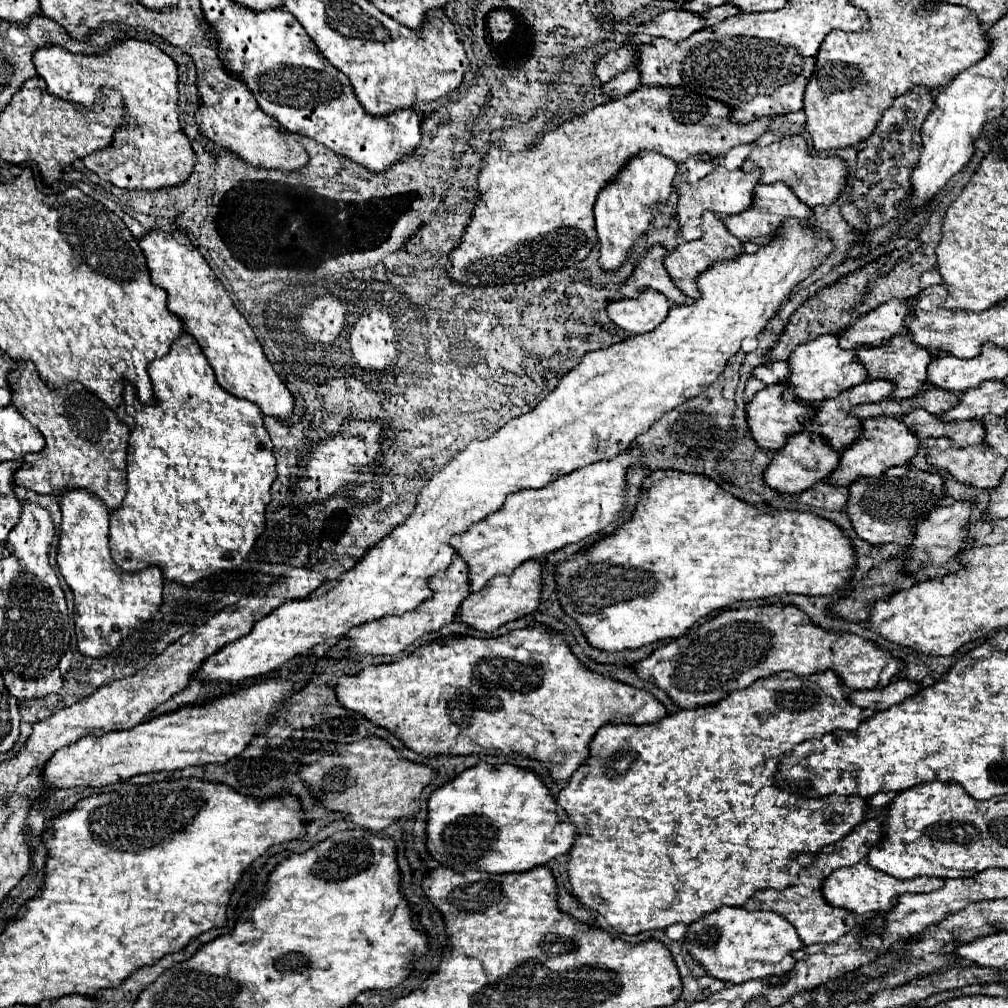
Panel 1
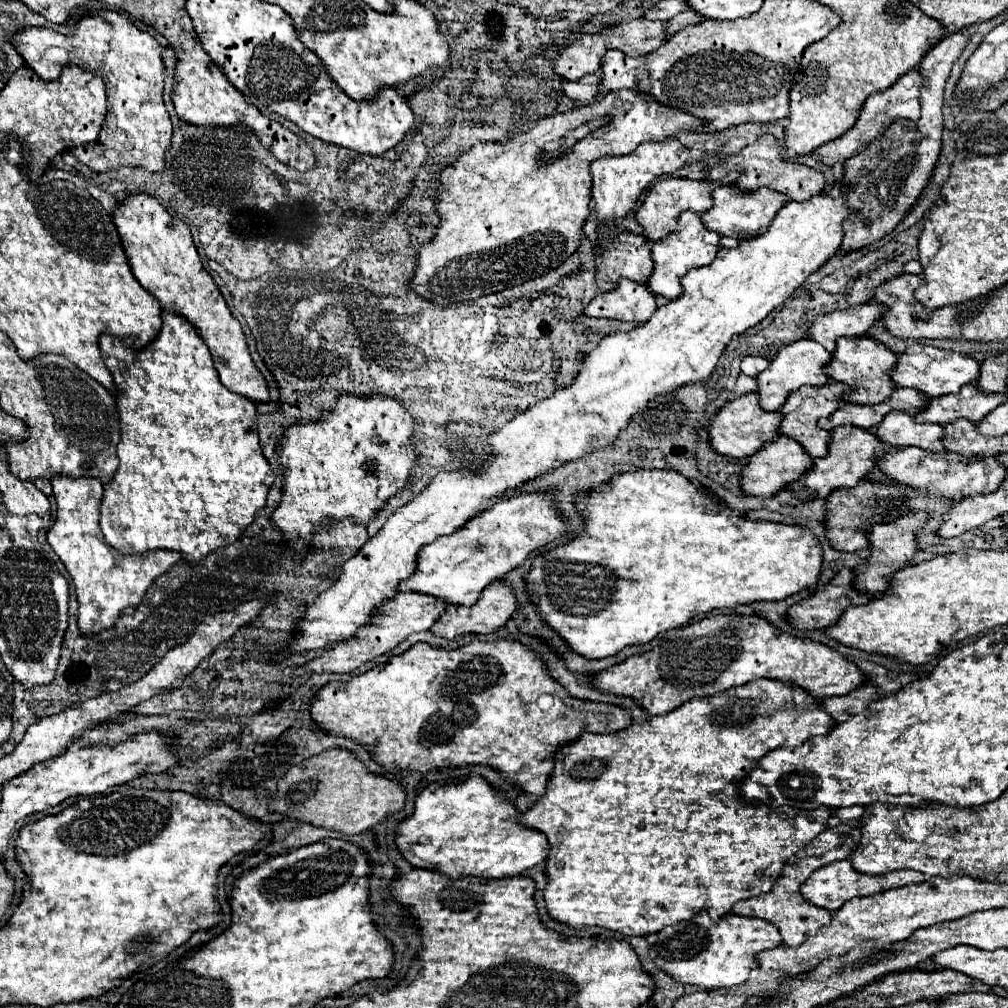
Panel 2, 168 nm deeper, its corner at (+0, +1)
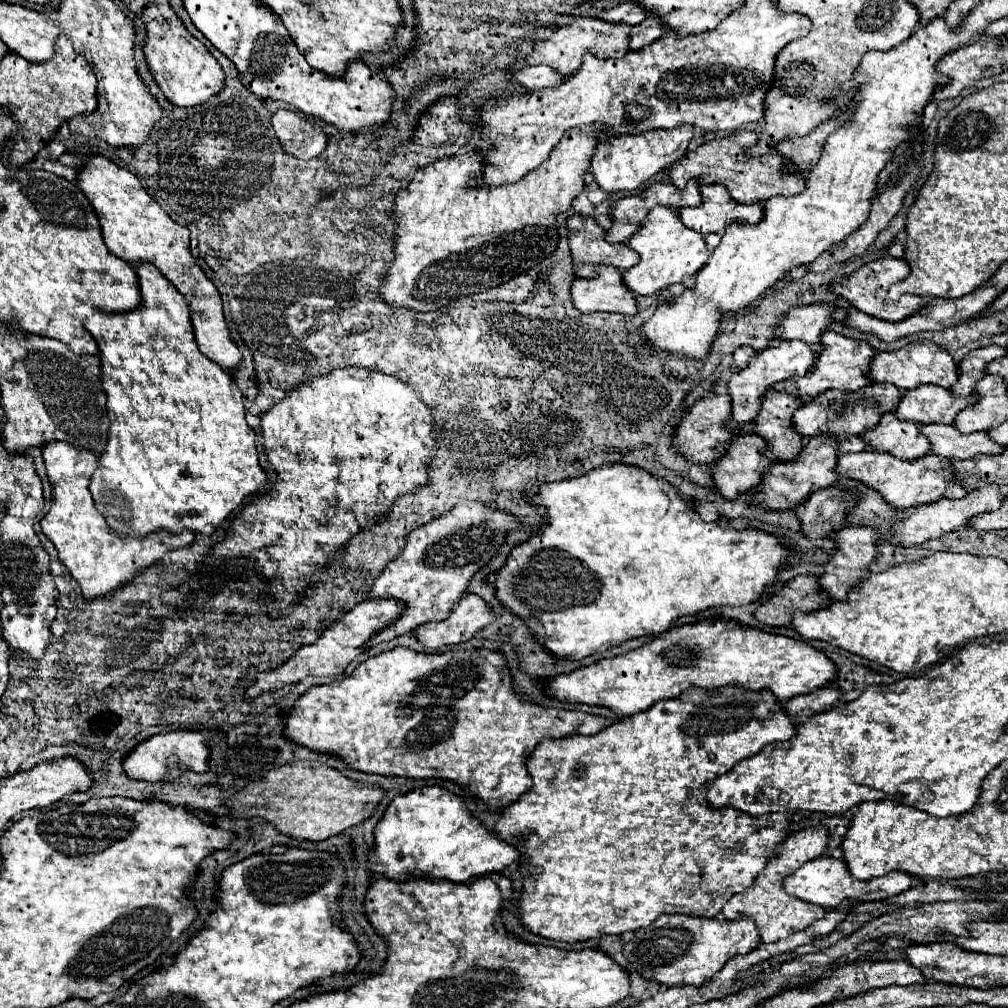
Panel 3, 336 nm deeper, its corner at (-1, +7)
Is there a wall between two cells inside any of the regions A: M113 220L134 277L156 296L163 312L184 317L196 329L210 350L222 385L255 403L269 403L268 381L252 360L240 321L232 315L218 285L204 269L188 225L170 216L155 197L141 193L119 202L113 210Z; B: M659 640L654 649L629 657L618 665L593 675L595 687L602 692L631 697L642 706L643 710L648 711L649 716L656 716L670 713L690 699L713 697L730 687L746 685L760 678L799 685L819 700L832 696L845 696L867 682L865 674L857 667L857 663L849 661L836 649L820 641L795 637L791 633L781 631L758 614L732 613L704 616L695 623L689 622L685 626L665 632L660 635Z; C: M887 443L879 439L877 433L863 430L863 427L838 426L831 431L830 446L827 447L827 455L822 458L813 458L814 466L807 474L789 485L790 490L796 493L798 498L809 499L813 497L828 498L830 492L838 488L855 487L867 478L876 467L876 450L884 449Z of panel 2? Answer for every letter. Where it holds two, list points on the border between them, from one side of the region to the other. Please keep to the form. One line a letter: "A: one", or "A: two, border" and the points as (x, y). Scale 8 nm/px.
A: one
B: one
C: one

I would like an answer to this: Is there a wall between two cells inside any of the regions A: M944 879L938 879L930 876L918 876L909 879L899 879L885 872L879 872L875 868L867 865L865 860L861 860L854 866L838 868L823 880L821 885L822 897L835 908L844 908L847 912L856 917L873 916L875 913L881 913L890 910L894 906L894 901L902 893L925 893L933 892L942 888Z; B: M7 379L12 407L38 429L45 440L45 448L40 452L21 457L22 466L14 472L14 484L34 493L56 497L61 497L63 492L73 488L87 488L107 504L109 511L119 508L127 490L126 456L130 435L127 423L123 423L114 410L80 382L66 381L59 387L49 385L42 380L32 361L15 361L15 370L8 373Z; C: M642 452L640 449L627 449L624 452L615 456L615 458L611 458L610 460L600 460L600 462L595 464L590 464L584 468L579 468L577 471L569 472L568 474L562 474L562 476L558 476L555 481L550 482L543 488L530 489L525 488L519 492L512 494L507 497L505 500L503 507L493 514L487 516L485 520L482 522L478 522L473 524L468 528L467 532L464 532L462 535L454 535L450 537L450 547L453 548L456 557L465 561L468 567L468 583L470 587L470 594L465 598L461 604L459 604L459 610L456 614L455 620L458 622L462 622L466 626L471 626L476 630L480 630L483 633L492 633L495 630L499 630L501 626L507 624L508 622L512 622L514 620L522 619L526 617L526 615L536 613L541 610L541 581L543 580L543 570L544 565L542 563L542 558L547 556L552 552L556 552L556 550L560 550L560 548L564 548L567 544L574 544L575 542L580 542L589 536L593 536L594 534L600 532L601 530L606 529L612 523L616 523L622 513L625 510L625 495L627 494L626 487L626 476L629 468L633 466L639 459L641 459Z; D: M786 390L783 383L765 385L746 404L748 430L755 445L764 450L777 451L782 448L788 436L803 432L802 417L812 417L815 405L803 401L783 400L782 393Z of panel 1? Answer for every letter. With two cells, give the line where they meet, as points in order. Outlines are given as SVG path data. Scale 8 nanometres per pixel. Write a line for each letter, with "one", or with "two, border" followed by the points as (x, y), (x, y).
A: one
B: one
C: two, border (541, 560), (529, 559), (509, 573), (498, 573), (479, 591), (470, 593)
D: one

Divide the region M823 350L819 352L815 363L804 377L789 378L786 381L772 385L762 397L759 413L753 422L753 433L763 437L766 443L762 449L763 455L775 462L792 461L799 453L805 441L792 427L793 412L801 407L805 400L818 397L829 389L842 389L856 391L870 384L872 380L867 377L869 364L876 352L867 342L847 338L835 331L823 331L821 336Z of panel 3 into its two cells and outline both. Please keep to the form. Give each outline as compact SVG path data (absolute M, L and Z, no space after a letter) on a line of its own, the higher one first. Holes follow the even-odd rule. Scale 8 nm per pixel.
M823 331L821 336L823 350L819 352L815 363L804 377L789 378L786 381L778 382L772 385L772 389L783 393L789 393L801 400L807 400L812 397L818 397L819 394L829 389L842 389L845 391L856 391L870 384L872 380L867 377L869 364L876 352L867 342L847 338L835 331Z
M770 388L762 397L753 433L766 443L763 455L775 462L792 461L805 441L792 427L793 412L805 401Z

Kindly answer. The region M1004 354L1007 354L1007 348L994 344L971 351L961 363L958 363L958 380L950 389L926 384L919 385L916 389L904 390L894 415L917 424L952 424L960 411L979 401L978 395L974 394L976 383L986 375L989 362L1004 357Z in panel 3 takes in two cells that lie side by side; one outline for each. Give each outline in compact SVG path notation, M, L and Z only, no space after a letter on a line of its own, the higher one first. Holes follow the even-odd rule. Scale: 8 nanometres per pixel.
M994 344L971 351L958 363L958 380L951 386L951 393L959 397L974 394L976 383L986 375L989 362L1004 357L1004 354L1007 354L1007 348Z
M919 385L916 389L902 392L894 415L917 424L952 424L960 411L977 401L977 394L959 397L944 387Z

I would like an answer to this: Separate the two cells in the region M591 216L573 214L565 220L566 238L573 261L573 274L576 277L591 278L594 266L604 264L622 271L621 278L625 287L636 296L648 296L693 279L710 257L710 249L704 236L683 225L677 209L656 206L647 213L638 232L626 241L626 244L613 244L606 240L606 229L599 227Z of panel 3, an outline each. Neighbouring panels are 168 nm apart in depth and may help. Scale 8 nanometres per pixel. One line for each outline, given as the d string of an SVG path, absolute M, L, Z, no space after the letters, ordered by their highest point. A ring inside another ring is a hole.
M656 206L647 213L638 232L626 241L627 247L633 249L639 261L631 269L622 271L621 278L625 287L636 296L648 296L687 281L685 277L693 279L710 257L710 249L704 241L704 236L683 225L677 209Z
M573 214L564 222L568 247L573 261L573 274L576 277L591 278L594 276L594 266L596 264L613 266L621 271L631 269L631 266L639 261L637 253L627 247L626 244L608 242L606 240L606 229L599 227L595 222L592 216L585 217L582 214Z

